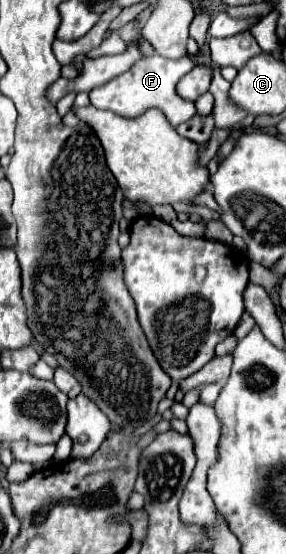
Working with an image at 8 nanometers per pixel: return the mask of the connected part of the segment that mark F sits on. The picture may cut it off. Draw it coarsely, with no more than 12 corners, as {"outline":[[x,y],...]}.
{"outline":[[143,57],[89,97],[97,109],[129,117],[157,107],[177,127],[195,103],[175,91],[191,69]]}

